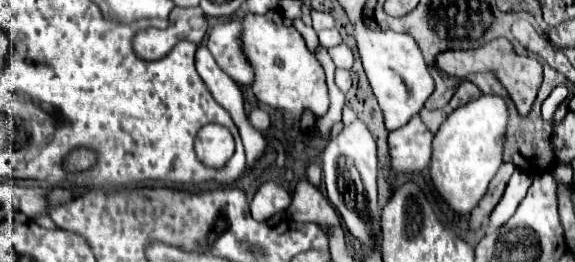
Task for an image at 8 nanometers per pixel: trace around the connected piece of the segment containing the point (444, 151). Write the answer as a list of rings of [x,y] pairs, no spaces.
[[[480,95],[448,115],[434,135],[430,175],[440,195],[456,213],[468,215],[486,195],[488,183],[502,165],[502,149],[508,129],[508,107],[498,95]]]

